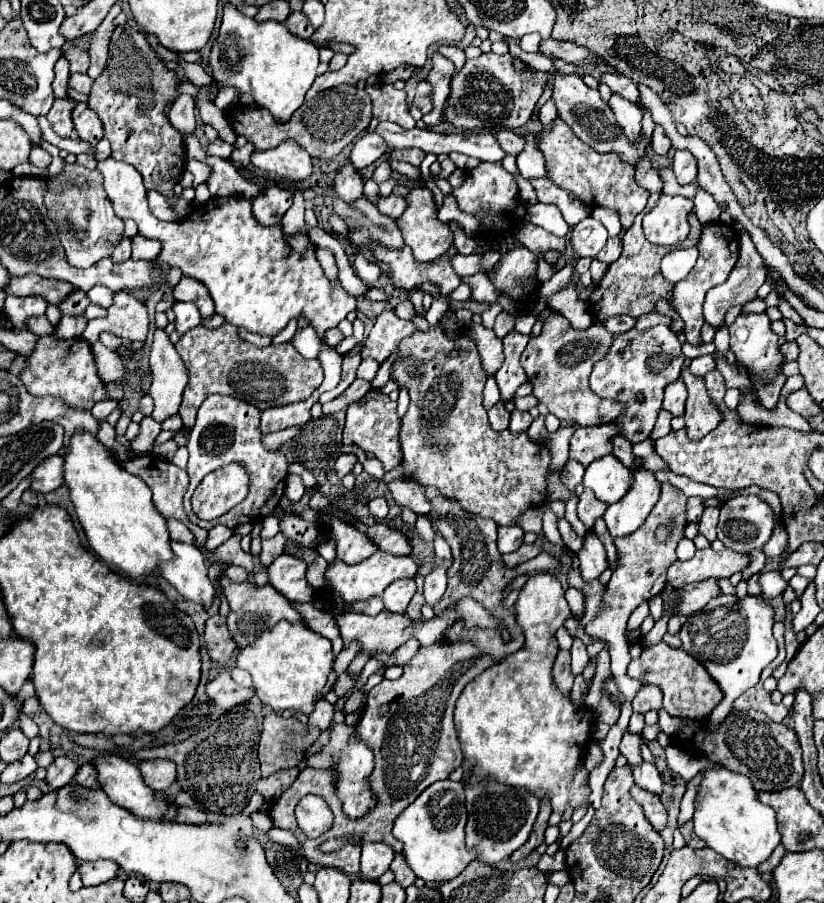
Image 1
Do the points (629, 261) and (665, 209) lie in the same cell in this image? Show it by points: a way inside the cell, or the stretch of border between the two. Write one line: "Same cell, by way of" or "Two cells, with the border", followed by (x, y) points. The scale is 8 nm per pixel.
Two cells, with the border (660, 195), (657, 204), (643, 217), (643, 231), (645, 237), (651, 243), (664, 246), (671, 246), (674, 248)

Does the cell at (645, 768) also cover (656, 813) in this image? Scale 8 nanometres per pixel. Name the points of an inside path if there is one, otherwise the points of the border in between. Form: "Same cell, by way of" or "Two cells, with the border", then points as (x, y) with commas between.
Two cells, with the border (635, 785), (660, 795)

